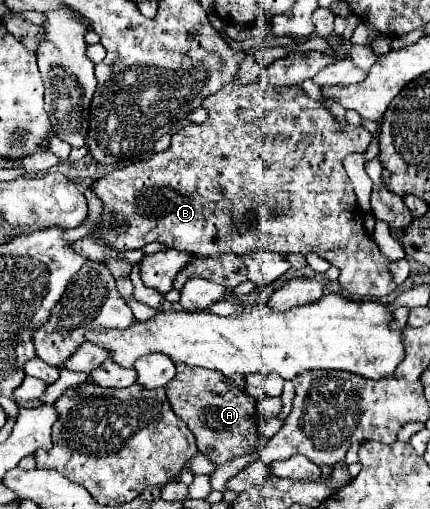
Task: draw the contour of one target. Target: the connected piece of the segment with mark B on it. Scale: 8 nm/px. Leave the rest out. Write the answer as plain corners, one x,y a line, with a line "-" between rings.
229,81
223,85
223,89
219,89
217,93
209,95
203,103
203,107
209,111
209,119
201,125
191,123
189,127
177,131
171,137
171,147
163,153
155,153
151,159
147,161
139,161
133,163
125,169
117,169
107,173
105,177
97,179
93,189
97,193
97,197
103,201
103,209
105,213
101,215
101,223
97,227
103,227
101,231
101,239
107,245
113,245
117,249
141,249
147,243
159,241
169,249
177,249
189,255
201,255
201,257
219,257
223,253
233,253
233,255
247,255
251,251
271,251
271,253
279,253
279,255
291,255
291,253
299,253
299,255
307,255
307,253
315,253
319,257
323,257
325,261
329,261
331,265
335,265
341,275
339,275
339,283
343,289
347,289
351,295
359,295
359,297
385,297
389,293
393,293
397,289
397,283
393,281
393,275
389,271
389,265
393,263
389,257
385,257
379,247
373,243
371,235
365,231
363,225
363,211
357,203
355,191
351,187
351,181
347,181
347,173
343,169
343,159
349,153
363,153
367,149
367,145
373,139
373,133
369,133
365,127
355,127
351,123
345,121
345,129
341,129
341,123
337,121
337,117
325,109
321,103
315,103
301,87
267,87
261,95
257,95
257,85
239,85
235,81

